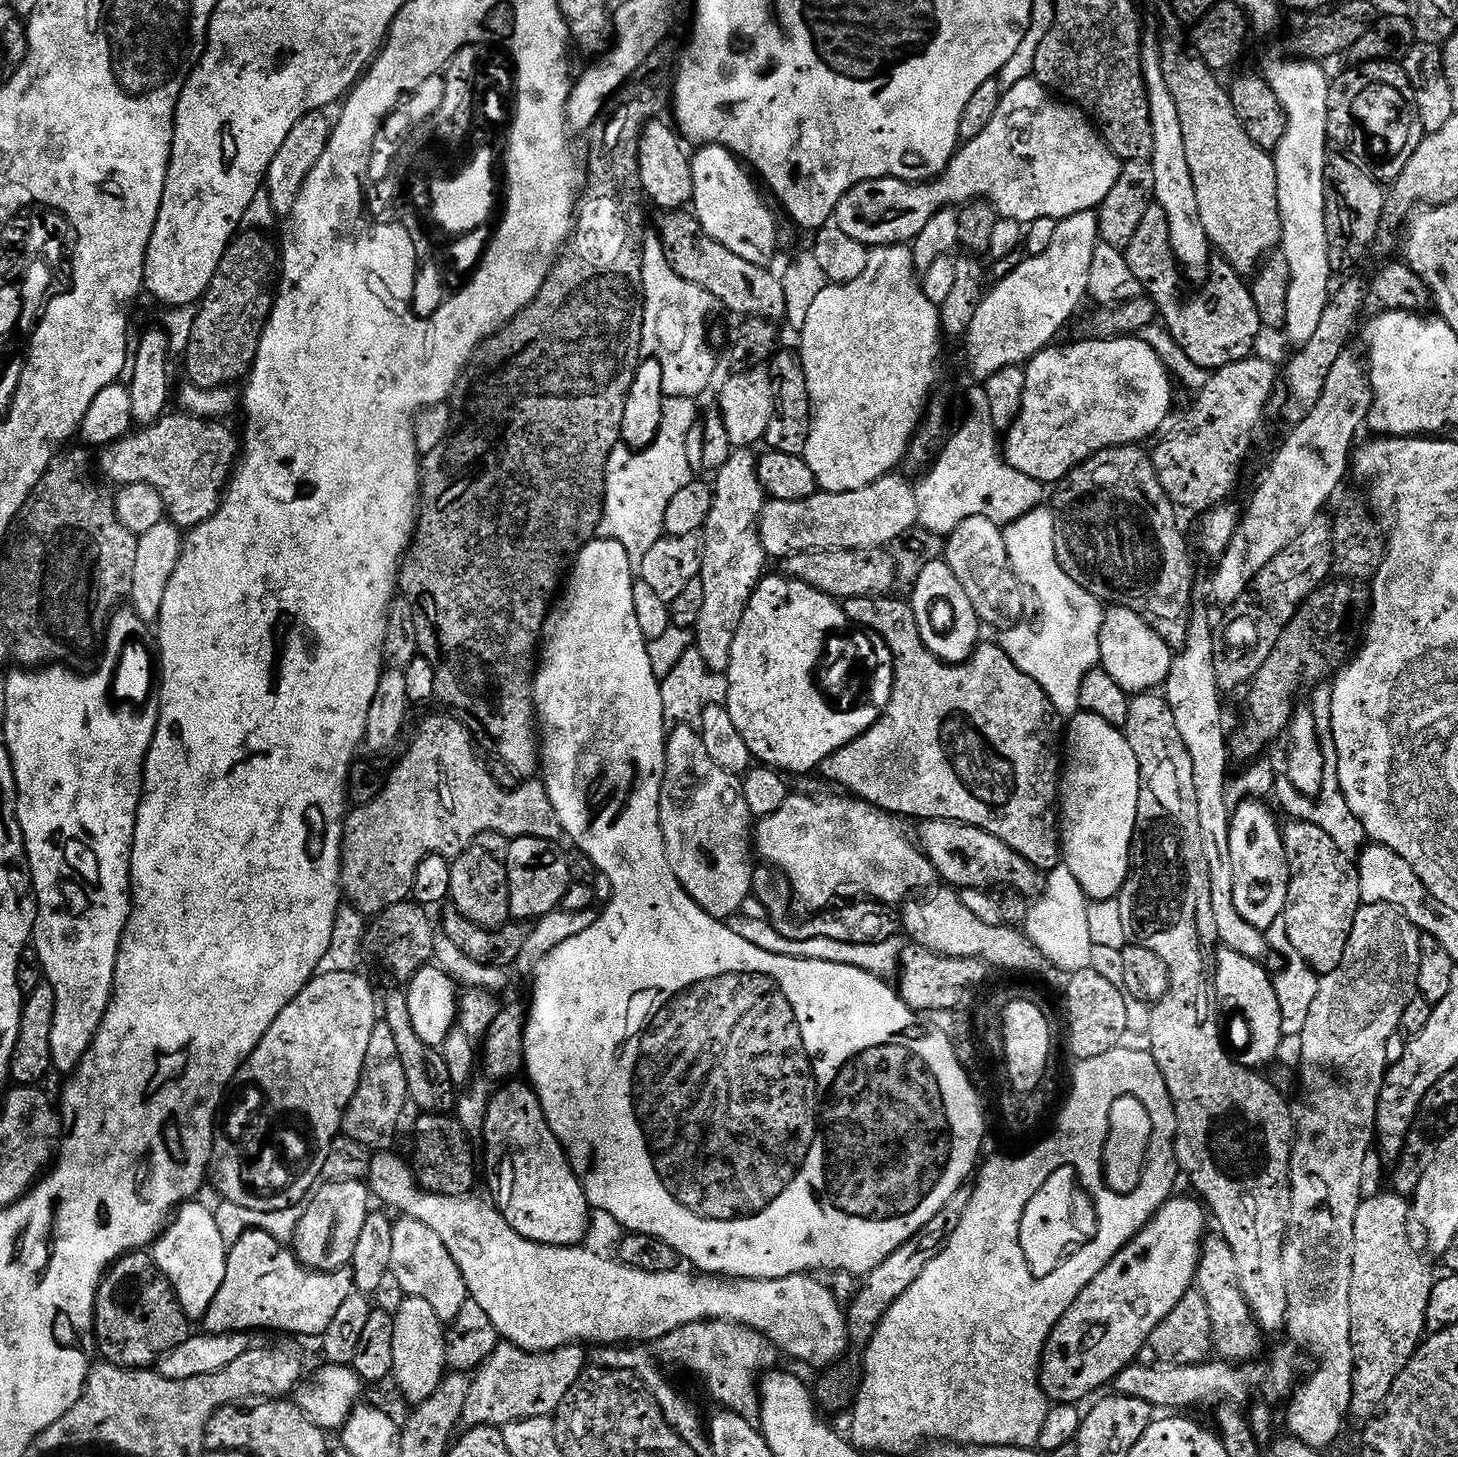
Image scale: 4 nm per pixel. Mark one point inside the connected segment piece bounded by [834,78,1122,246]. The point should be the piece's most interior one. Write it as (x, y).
(1041, 157)

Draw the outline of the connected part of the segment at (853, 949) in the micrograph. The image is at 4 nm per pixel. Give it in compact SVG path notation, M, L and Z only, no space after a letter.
M744 915L729 916L726 921L727 926L730 930L734 930L734 934L738 934L738 938L746 938L746 942L758 946L758 950L766 950L770 954L779 956L793 956L799 960L817 960L818 962L834 962L838 966L854 966L858 970L866 970L881 978L892 978L897 975L902 947L899 939L883 940L877 944L851 944L850 942L833 942L831 938L810 938L809 936L793 938L777 932L775 924L767 919L759 920L756 916Z

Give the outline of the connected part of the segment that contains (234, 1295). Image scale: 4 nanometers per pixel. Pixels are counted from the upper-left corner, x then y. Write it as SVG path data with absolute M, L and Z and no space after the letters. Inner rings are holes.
M254 1229L242 1234L237 1244L228 1249L226 1278L222 1278L222 1290L214 1294L214 1302L210 1302L210 1310L203 1318L203 1331L217 1336L223 1332L252 1334L255 1328L273 1328L276 1332L293 1332L296 1336L320 1338L326 1326L334 1322L342 1302L346 1302L353 1291L351 1267L333 1272L313 1272L300 1262L291 1247L276 1241L262 1229Z

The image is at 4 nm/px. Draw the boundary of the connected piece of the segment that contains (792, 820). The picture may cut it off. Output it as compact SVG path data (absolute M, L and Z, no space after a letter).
M796 794L789 795L786 802L782 802L782 810L774 810L774 814L763 817L755 825L754 828L754 848L760 856L765 865L777 868L783 876L788 880L788 884L793 890L795 899L800 900L804 904L809 904L810 907L816 908L812 910L824 910L829 907L828 904L835 896L852 896L848 898L867 898L869 900L875 900L885 906L896 906L901 902L907 901L909 897L916 892L919 888L931 889L932 883L937 883L938 875L936 868L929 860L926 859L923 852L920 851L919 847L911 839L908 840L904 837L904 832L899 828L897 821L893 819L891 815L885 814L878 808L872 807L870 804L865 804L863 800L857 800L855 798L845 798L843 795L840 796L824 796L821 800L815 800L812 796L796 796Z

